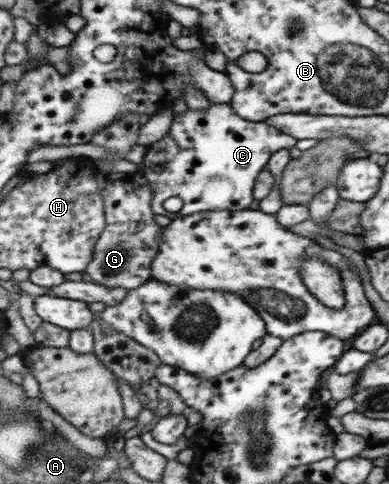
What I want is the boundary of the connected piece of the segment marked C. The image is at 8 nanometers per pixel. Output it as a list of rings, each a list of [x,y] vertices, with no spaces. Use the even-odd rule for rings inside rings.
[[[210,103],[202,110],[188,108],[180,114],[174,114],[170,130],[163,139],[146,147],[142,162],[144,177],[153,191],[151,209],[155,214],[166,215],[171,220],[189,216],[198,212],[228,210],[234,212],[249,209],[254,203],[253,190],[258,175],[267,168],[267,163],[280,149],[294,147],[297,140],[281,133],[274,126],[262,122],[245,121],[234,113],[229,104]],[[170,197],[179,197],[184,202],[182,209],[176,213],[168,212],[163,203]]]

